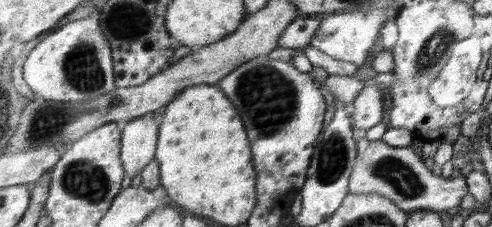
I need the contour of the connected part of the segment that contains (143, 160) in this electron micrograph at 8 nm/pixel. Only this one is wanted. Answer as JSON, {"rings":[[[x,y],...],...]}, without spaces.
{"rings":[[[150,113],[123,126],[123,163],[130,177],[140,176],[157,158],[163,115]]]}

